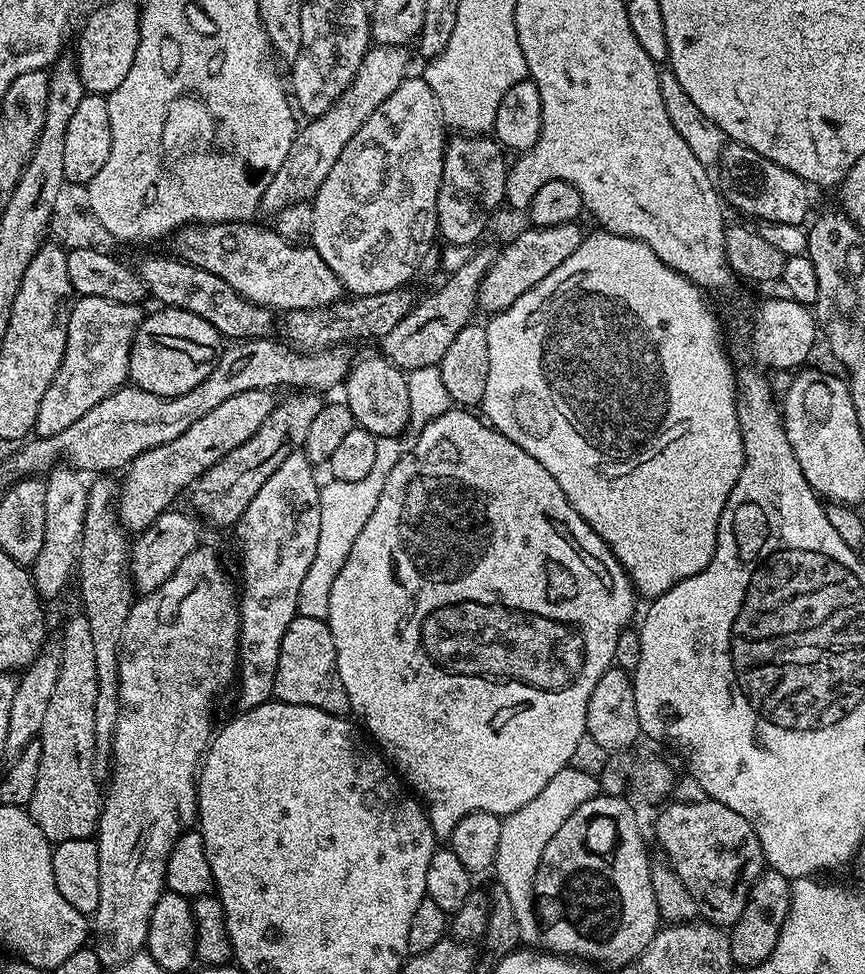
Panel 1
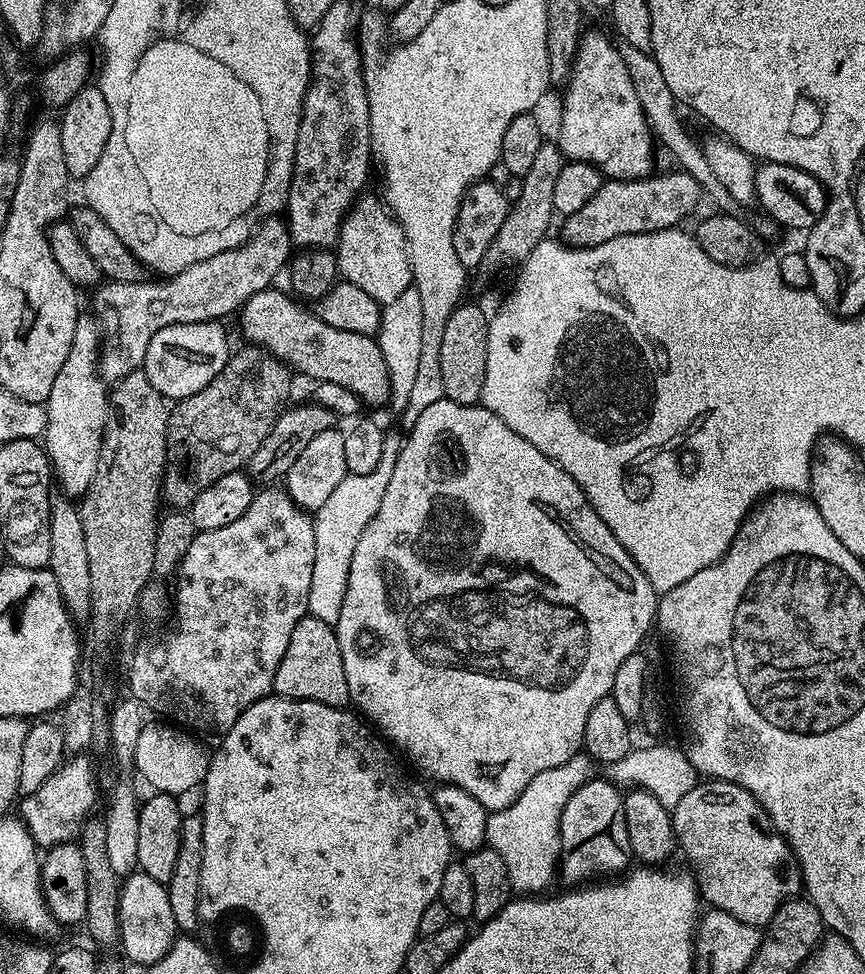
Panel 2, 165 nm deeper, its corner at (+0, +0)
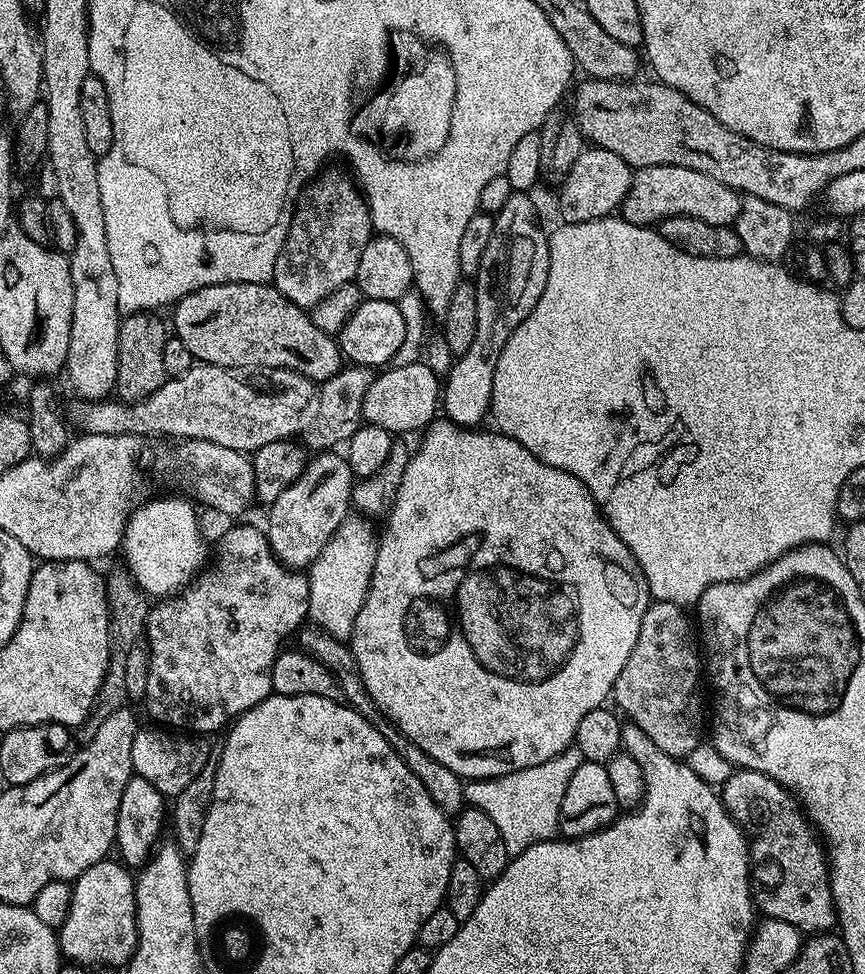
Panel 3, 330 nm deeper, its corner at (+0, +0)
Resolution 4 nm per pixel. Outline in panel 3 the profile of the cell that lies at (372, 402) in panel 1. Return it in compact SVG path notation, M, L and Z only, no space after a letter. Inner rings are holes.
M226 282L202 286L197 292L186 294L176 301L174 311L171 327L175 339L189 357L193 356L193 361L237 370L285 368L317 382L329 380L342 367L342 349L337 337L318 330L311 315L290 302L290 298L282 295L271 283Z

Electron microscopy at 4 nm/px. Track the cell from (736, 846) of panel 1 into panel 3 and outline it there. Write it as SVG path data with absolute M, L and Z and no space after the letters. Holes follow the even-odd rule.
M742 768L733 771L731 778L722 785L722 799L728 815L743 828L744 835L750 841L752 894L757 909L767 919L790 922L790 926L800 929L804 934L824 934L835 929L838 924L836 899L832 896L832 877L826 848L818 839L807 815L798 807L795 795L774 778Z

